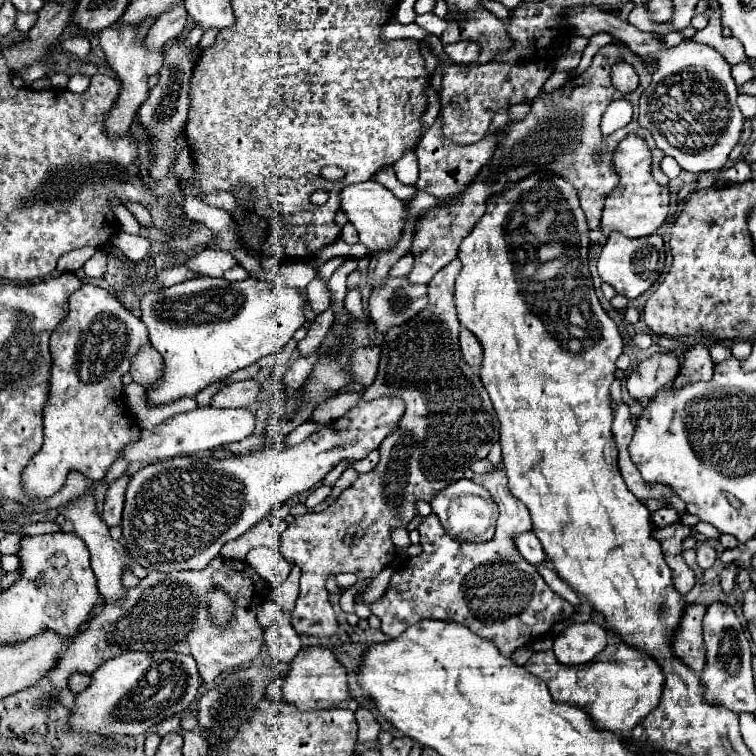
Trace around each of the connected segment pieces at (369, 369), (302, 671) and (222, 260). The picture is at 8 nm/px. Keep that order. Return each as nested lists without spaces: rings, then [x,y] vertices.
[[[368,345],[362,349],[352,351],[348,363],[352,363],[352,385],[348,385],[348,391],[362,393],[376,377],[380,361],[380,347]]]
[[[306,647],[300,649],[298,655],[290,663],[290,671],[282,685],[282,697],[296,705],[300,711],[310,709],[328,709],[340,707],[348,697],[348,679],[346,667],[336,659],[336,655],[326,647]]]
[[[204,249],[200,253],[196,253],[194,257],[190,257],[186,261],[186,265],[206,277],[222,277],[224,271],[232,269],[234,265],[238,265],[238,261],[228,253],[228,251],[218,251],[218,249]]]

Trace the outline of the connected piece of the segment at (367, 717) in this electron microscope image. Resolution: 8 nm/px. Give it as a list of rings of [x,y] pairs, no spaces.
[[[360,705],[358,709],[356,709],[356,719],[358,719],[358,741],[360,743],[366,743],[366,741],[376,741],[376,737],[378,737],[378,733],[380,733],[380,723],[378,723],[378,719],[376,719],[376,715],[368,709],[368,707],[364,707],[364,705]]]

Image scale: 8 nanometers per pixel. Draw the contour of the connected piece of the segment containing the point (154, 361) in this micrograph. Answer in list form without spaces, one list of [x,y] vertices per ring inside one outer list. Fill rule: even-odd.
[[[142,345],[136,357],[132,357],[132,365],[130,365],[130,373],[134,381],[148,387],[160,377],[160,371],[162,371],[160,353],[152,345]]]

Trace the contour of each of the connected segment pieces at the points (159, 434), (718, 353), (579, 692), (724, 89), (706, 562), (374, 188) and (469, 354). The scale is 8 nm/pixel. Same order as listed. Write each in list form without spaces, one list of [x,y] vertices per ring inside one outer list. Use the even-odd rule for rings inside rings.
[[[198,407],[188,413],[178,413],[154,429],[142,429],[140,441],[134,441],[132,445],[124,447],[124,453],[120,453],[120,459],[132,463],[132,461],[154,461],[154,459],[170,459],[178,455],[194,455],[200,451],[214,449],[224,443],[242,441],[254,431],[254,413],[248,409],[216,409],[216,407]]]
[[[718,341],[718,343],[714,343],[714,345],[710,345],[710,357],[714,359],[714,361],[724,361],[726,357],[730,357],[732,353],[730,353],[730,349],[728,349],[728,345],[724,345],[722,341]]]
[[[606,645],[606,649],[586,665],[562,665],[552,651],[534,653],[524,669],[546,681],[554,701],[570,703],[582,707],[592,715],[600,729],[630,735],[630,731],[642,723],[642,719],[660,703],[660,693],[664,687],[664,673],[648,653],[630,649],[630,645]]]
[[[594,5],[584,9],[564,9],[574,35],[592,37],[596,33],[610,33],[622,39],[636,55],[654,57],[656,71],[652,73],[652,83],[640,97],[640,127],[650,131],[656,147],[666,155],[674,157],[678,165],[688,173],[716,173],[726,167],[728,153],[738,143],[744,115],[736,105],[738,89],[730,75],[730,65],[712,47],[694,41],[682,41],[678,47],[668,49],[660,45],[652,33],[644,33],[632,27],[628,21],[618,19],[614,13],[596,9]],[[650,109],[716,109],[716,117],[650,117]]]
[[[710,543],[700,545],[698,551],[696,551],[696,561],[698,561],[698,565],[700,565],[702,569],[710,569],[710,567],[714,565],[716,557],[718,557],[718,553],[716,553],[716,549],[714,549]]]
[[[366,181],[348,185],[340,197],[344,213],[360,235],[360,243],[364,243],[372,253],[376,249],[390,249],[396,245],[396,241],[400,241],[400,229],[404,227],[404,201],[396,199],[390,189],[382,187],[376,181]]]
[[[460,329],[460,349],[462,349],[462,355],[466,359],[468,365],[472,367],[480,367],[482,363],[482,345],[480,341],[476,341],[476,337],[468,331],[468,329]]]

